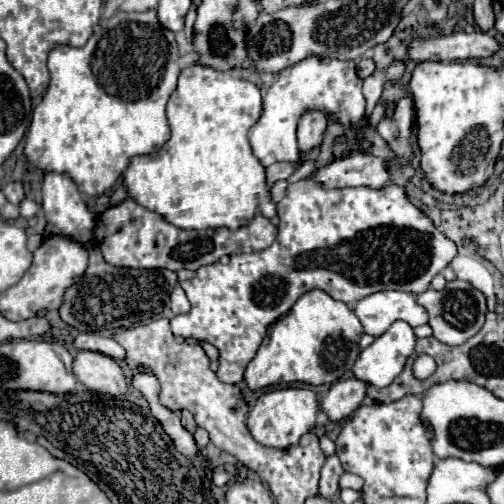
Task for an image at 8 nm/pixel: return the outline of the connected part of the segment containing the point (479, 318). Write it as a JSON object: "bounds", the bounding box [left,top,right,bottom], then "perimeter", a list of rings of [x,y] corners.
{"bounds":[416,279,486,345],"perimeter":[[[460,279],[448,281],[442,291],[436,291],[430,287],[424,293],[420,293],[416,301],[428,311],[430,325],[434,329],[434,337],[446,345],[462,345],[472,335],[476,335],[484,325],[486,297],[482,295],[482,291],[474,289],[468,281],[460,281]]]}

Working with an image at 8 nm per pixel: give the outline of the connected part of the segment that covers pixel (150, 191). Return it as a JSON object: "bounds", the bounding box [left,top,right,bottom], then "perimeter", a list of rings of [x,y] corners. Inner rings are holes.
{"bounds":[124,63,270,229],"perimeter":[[[192,63],[180,73],[178,89],[168,101],[172,137],[156,153],[130,159],[124,171],[128,195],[180,229],[246,225],[258,205],[270,199],[264,167],[248,143],[248,129],[260,111],[262,93],[254,83]]]}

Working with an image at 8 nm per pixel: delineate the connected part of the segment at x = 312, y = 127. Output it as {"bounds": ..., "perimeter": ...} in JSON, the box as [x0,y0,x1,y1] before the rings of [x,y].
{"bounds":[298,109,326,155],"perimeter":[[[318,109],[306,111],[300,121],[298,121],[298,143],[300,143],[300,153],[306,155],[312,147],[322,143],[326,129],[326,115]]]}

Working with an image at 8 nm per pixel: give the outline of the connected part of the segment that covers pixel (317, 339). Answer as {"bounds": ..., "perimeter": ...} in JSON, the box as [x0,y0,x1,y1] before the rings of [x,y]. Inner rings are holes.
{"bounds":[244,289,362,391],"perimeter":[[[312,289],[292,305],[286,317],[280,317],[268,327],[256,357],[246,367],[244,379],[252,391],[292,381],[308,385],[334,383],[348,375],[356,363],[362,335],[360,319],[344,301],[332,299],[322,289]]]}

